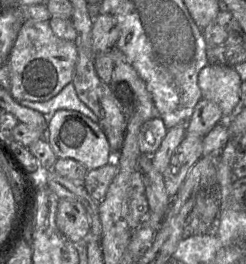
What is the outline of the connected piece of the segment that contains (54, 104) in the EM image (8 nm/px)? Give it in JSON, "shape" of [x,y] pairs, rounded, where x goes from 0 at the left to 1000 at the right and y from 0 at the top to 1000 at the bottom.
{"shape":[[[297,311],[276,314],[224,367],[195,383],[89,379],[73,386],[89,402],[146,417],[175,436],[220,428],[236,417],[301,417],[398,470],[398,447],[386,428],[313,364]]]}

